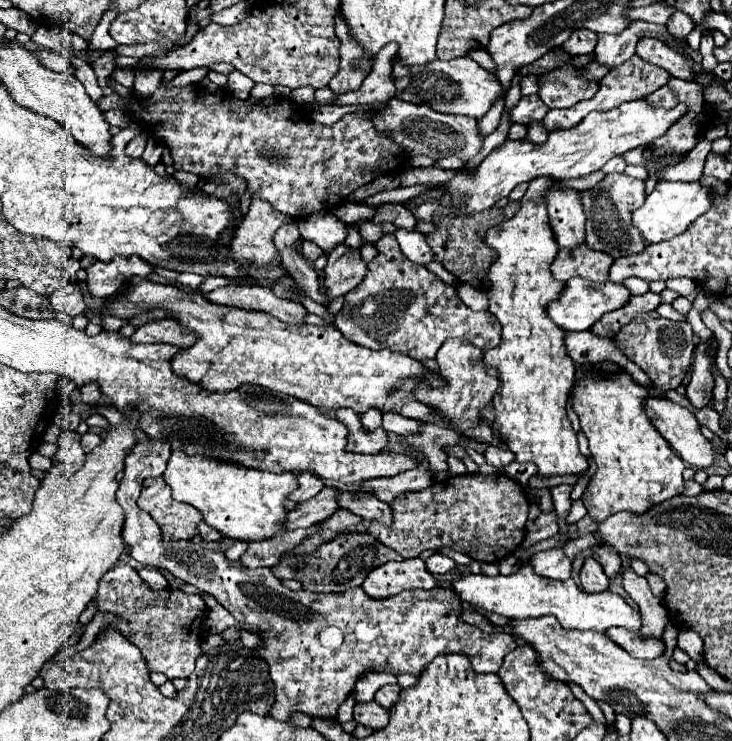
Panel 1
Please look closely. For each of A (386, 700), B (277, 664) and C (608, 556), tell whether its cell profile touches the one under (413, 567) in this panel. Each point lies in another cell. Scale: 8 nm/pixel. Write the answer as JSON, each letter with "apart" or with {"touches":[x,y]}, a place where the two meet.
{"A":"apart","B":{"touches":[395,593]},"C":"apart"}

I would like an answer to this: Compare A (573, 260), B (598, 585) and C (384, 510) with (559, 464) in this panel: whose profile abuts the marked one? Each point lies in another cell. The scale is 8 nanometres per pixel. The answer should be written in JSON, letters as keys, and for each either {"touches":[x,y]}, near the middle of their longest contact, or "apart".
{"A":{"touches":[551,271]},"B":"apart","C":"apart"}

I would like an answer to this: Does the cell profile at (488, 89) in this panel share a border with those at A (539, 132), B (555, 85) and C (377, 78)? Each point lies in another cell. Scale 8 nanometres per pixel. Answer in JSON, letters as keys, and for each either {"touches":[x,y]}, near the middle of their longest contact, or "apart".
{"A":"apart","B":"apart","C":{"touches":[394,87]}}

